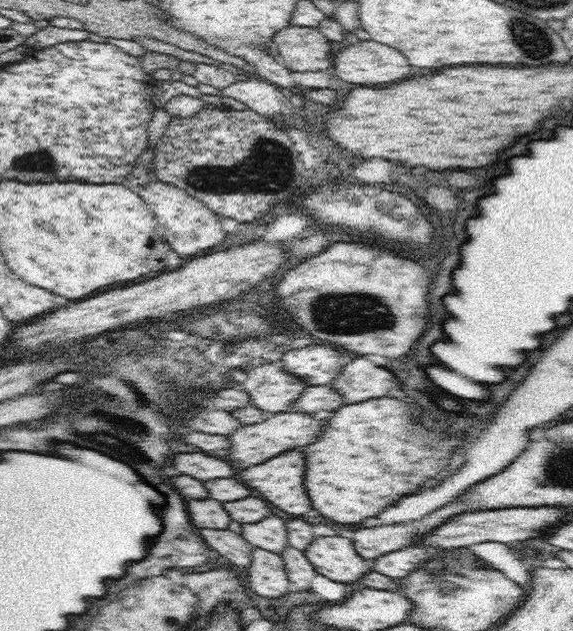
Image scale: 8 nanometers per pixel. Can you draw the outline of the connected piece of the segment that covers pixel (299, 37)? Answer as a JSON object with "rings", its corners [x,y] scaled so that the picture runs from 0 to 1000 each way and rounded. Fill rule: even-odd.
{"rings":[[[499,41],[483,49],[475,62],[482,68],[487,84],[487,94],[496,98],[503,108],[518,113],[571,113],[574,114],[581,103],[581,89],[576,84],[576,63],[550,43]]]}

